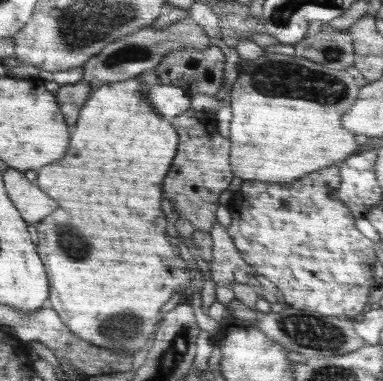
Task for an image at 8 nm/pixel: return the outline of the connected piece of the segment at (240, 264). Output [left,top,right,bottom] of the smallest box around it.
[209,223,257,290]

